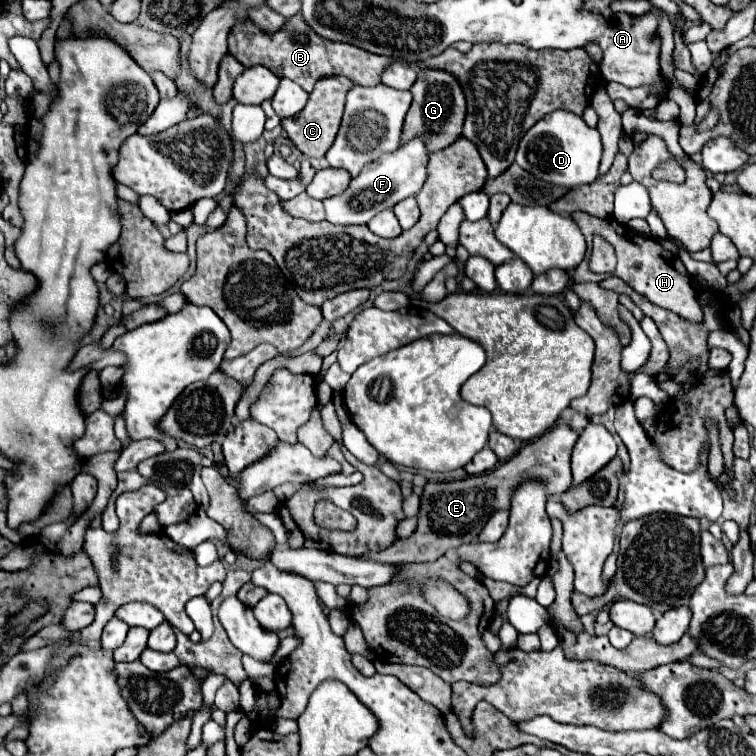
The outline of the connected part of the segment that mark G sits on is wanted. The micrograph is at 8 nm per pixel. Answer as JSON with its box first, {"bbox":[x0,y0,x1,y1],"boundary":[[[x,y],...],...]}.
{"bbox":[402,70,466,152],"boundary":[[[420,70],[418,80],[410,88],[414,100],[412,106],[406,114],[404,120],[404,130],[402,130],[402,144],[406,140],[412,140],[412,136],[422,136],[426,140],[426,150],[438,152],[446,146],[450,146],[458,136],[462,136],[462,124],[466,116],[466,100],[462,94],[462,88],[458,86],[456,78],[450,76],[448,72],[442,70]]]}

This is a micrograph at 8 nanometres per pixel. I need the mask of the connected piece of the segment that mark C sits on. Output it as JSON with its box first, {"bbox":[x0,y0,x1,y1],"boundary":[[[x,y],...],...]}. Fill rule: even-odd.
{"bbox":[282,76,352,158],"boundary":[[[326,76],[322,80],[318,80],[318,84],[314,86],[314,90],[310,92],[308,104],[304,106],[304,110],[298,116],[286,118],[282,120],[282,128],[286,130],[288,138],[292,140],[292,144],[306,156],[310,158],[322,158],[328,148],[332,146],[340,120],[342,120],[342,112],[344,112],[344,98],[346,92],[350,90],[352,82],[344,76]]]}

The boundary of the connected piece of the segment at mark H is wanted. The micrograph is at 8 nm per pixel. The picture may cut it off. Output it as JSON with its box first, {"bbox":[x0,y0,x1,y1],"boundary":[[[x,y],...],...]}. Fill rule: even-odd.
{"bbox":[572,212,702,322],"boundary":[[[574,212],[572,220],[578,224],[578,228],[582,230],[582,234],[586,236],[586,258],[580,262],[580,266],[574,270],[572,280],[574,282],[600,282],[604,280],[604,274],[594,274],[588,263],[591,256],[593,236],[594,234],[602,234],[614,248],[616,248],[616,256],[618,256],[618,266],[612,272],[614,276],[620,276],[624,282],[628,282],[636,292],[644,294],[650,302],[654,302],[660,308],[672,310],[678,316],[690,320],[690,322],[702,322],[702,310],[700,304],[696,300],[694,294],[694,286],[692,286],[692,276],[686,272],[684,264],[680,258],[672,256],[670,250],[662,248],[662,244],[658,240],[652,240],[648,236],[636,234],[632,232],[628,226],[616,222],[614,218],[594,218],[586,212]]]}

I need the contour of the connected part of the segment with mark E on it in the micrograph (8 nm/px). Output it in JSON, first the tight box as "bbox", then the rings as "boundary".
{"bbox":[362,422,578,562],"boundary":[[[560,422],[538,440],[528,442],[516,456],[490,472],[454,482],[426,482],[414,534],[408,538],[398,538],[390,548],[382,552],[364,552],[362,558],[380,562],[434,562],[450,548],[456,550],[466,542],[478,540],[478,534],[482,532],[490,516],[496,510],[508,510],[514,490],[526,480],[542,480],[548,488],[548,494],[552,496],[566,492],[572,484],[570,454],[576,440],[578,434],[572,432],[564,422]]]}

